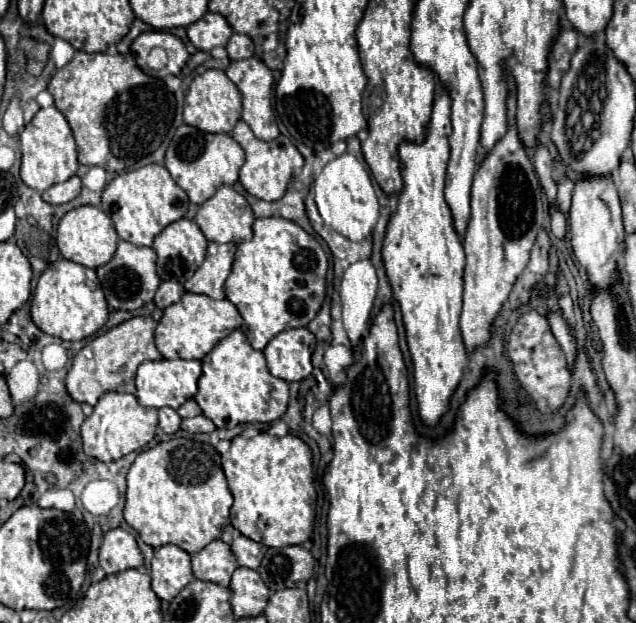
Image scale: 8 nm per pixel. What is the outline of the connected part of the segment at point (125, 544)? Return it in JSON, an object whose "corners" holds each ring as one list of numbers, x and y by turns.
{"corners":[[114,528,104,534,100,548,100,566,106,574,116,574,128,568,140,568,142,564,142,552,130,532]]}

